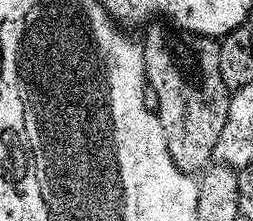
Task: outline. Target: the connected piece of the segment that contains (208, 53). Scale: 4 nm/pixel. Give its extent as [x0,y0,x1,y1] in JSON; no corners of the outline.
[143,21,230,173]

